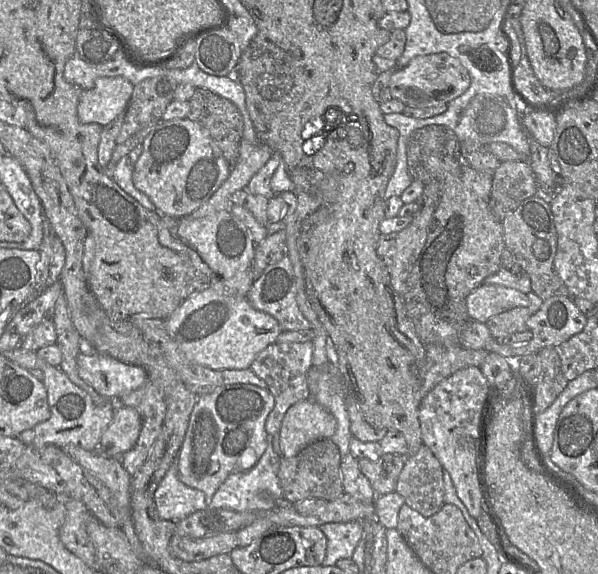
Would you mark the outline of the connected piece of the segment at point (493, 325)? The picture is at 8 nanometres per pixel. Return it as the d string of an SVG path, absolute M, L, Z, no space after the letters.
M533 291L527 296L529 298L527 307L517 307L502 312L486 322L493 339L502 340L514 333L528 330L527 320L540 309L544 301Z

